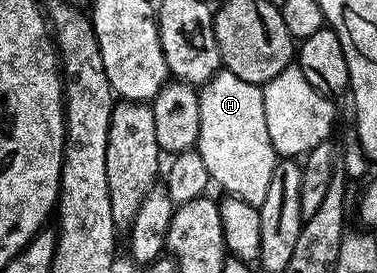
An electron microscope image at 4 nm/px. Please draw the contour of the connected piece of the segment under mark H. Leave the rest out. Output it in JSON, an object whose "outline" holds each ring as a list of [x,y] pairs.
{"outline":[[[221,69],[209,82],[200,86],[198,104],[201,131],[195,149],[201,153],[212,182],[225,189],[226,194],[259,208],[265,201],[273,169],[279,160],[269,139],[262,88]]]}

